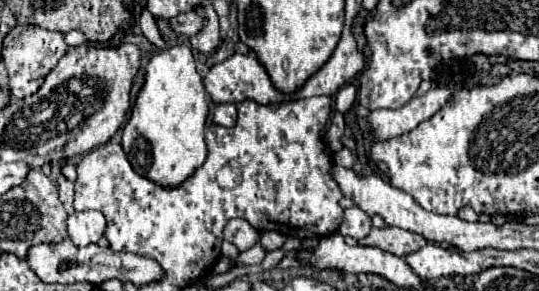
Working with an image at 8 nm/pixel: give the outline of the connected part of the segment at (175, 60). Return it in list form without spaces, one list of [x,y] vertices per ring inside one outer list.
[[[173,46],[157,52],[147,64],[145,86],[123,128],[123,150],[133,170],[163,188],[183,184],[205,162],[207,148],[203,130],[207,114],[203,80],[195,70],[189,46]]]

